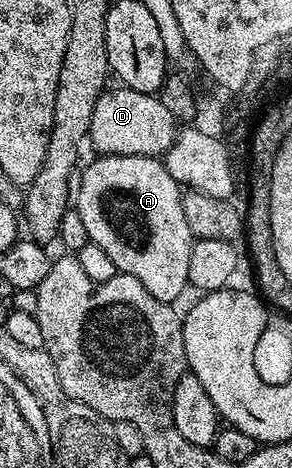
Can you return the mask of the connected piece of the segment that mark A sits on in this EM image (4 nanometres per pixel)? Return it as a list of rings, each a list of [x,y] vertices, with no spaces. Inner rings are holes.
[[[100,154],[95,158],[97,160],[84,173],[82,173],[83,171],[79,173],[78,187],[74,192],[74,208],[81,215],[83,225],[86,226],[86,234],[89,241],[102,246],[102,250],[106,250],[106,255],[110,258],[110,262],[114,262],[117,273],[129,276],[130,278],[138,278],[138,282],[142,282],[142,286],[146,286],[146,290],[150,290],[150,294],[162,302],[166,302],[167,304],[176,302],[176,299],[183,294],[184,288],[187,289],[189,287],[190,250],[194,243],[194,237],[190,234],[190,226],[186,226],[186,218],[182,214],[181,185],[177,184],[174,178],[170,178],[170,174],[166,170],[164,163],[154,156],[106,156]]]

